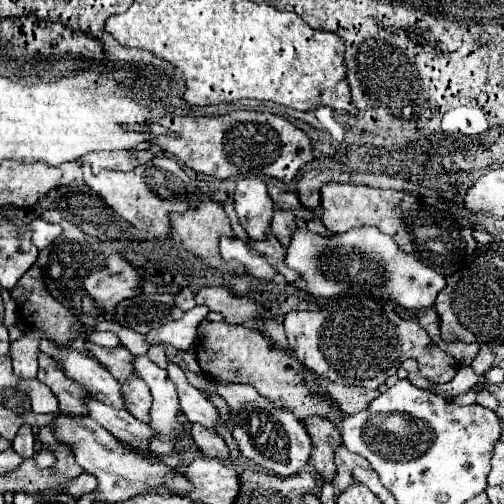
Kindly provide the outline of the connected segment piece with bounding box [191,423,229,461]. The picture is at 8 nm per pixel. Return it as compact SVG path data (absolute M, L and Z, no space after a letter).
M195 423L191 427L191 435L193 435L193 441L195 445L203 451L205 457L211 457L211 459L219 459L219 461L225 461L229 457L229 451L227 451L227 445L225 441L219 437L219 435L211 435L205 427L201 427L199 423Z

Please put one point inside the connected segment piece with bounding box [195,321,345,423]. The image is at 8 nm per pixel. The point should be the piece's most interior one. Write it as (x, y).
(227, 354)

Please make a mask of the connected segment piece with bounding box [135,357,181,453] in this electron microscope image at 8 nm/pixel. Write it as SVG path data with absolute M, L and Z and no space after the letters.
M135 357L135 369L139 377L149 385L153 395L151 407L151 427L159 431L159 437L151 441L153 453L171 453L177 449L177 439L181 433L179 417L179 399L177 387L167 377L167 371L157 367L147 357Z

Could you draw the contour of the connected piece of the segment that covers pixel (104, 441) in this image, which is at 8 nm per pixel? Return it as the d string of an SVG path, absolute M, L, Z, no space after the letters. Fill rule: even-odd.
M59 415L55 417L55 435L59 441L67 443L75 455L75 461L99 481L99 501L103 503L117 503L127 501L135 495L149 493L153 487L167 487L175 495L187 495L193 491L191 483L185 475L177 473L175 469L159 463L155 459L147 459L137 451L123 447L107 429L97 425L91 417L69 417Z

